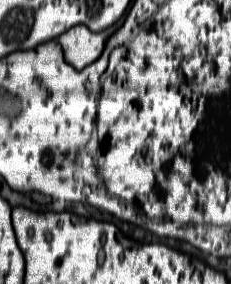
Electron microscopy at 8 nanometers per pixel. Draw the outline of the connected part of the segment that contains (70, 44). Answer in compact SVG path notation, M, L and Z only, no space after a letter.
M74 25L74 29L62 33L56 43L62 45L66 63L70 63L74 69L84 69L94 59L98 59L110 33L110 29L106 29L104 33L94 33L86 29L86 25Z

